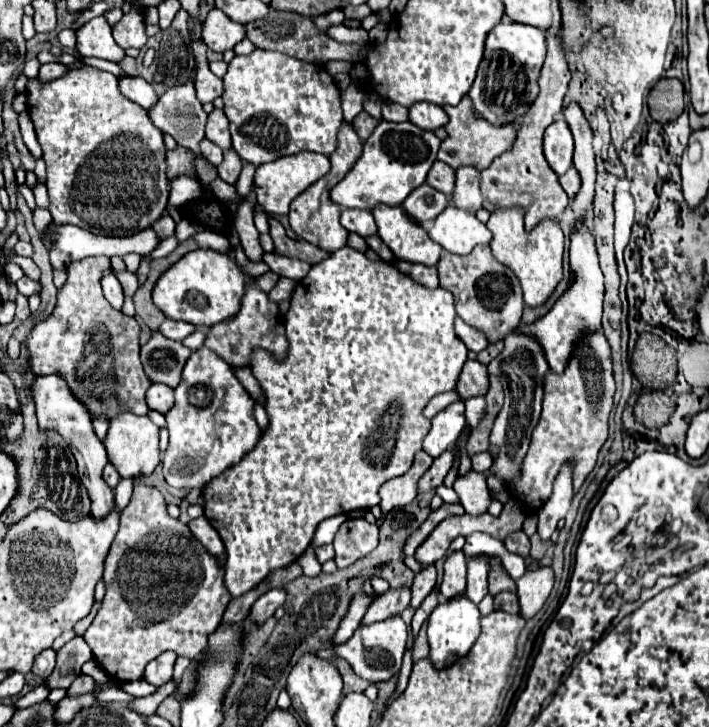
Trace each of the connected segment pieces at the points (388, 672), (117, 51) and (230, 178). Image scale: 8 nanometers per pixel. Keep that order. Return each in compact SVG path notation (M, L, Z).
M395 616L389 618L387 622L375 622L375 626L359 626L359 630L353 634L349 642L345 642L335 650L327 650L327 658L341 656L351 664L357 676L369 682L383 682L399 672L405 654L405 644L407 644L407 626L401 620L401 616Z
M93 18L81 30L77 30L77 52L83 56L103 58L115 64L125 58L125 50L115 46L111 26L105 18Z
M231 148L231 150L225 152L225 158L223 158L223 162L219 164L217 170L219 170L219 176L221 176L227 184L235 186L239 174L241 174L241 168L243 168L243 162L241 162L239 154L235 154L235 150Z

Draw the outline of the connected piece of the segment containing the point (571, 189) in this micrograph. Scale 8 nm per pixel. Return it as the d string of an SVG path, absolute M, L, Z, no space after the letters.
M569 168L567 174L559 176L559 184L561 184L563 190L567 192L567 196L573 200L573 196L579 192L579 174L577 174L577 170Z

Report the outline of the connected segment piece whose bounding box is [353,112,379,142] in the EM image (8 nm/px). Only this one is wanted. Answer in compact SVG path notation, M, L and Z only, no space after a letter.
M361 112L361 114L353 120L353 128L355 128L357 136L359 136L363 142L371 136L371 132L375 130L377 124L379 124L379 122L377 122L375 118L371 118L367 112Z

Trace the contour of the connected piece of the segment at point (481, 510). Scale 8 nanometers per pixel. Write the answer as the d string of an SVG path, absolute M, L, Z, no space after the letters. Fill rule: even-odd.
M471 470L467 476L457 478L453 488L459 494L461 506L465 508L467 514L481 516L487 512L487 508L491 504L491 496L489 496L489 488L485 482L485 474Z

